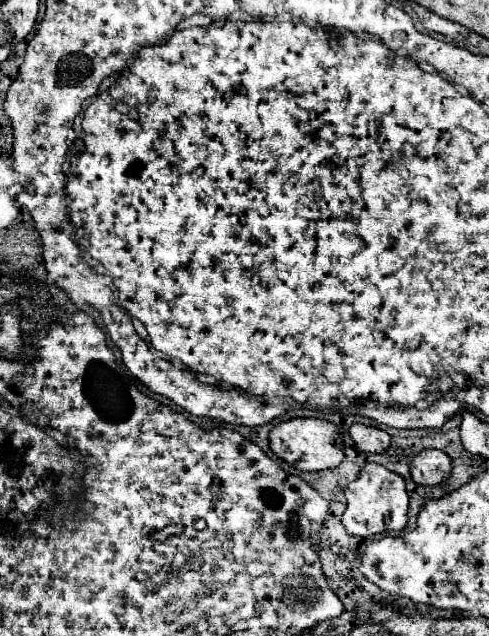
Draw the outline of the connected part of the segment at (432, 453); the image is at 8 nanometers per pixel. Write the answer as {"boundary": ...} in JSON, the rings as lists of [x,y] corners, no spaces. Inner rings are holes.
{"boundary":[[[425,450],[413,458],[411,476],[415,484],[435,486],[451,476],[451,458],[441,450]]]}

